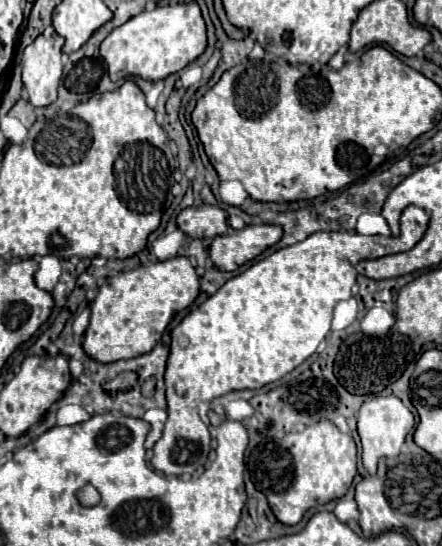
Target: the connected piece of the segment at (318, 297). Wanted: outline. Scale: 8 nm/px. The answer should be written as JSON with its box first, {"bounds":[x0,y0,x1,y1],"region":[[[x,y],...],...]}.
{"bounds":[150,205,426,475],"region":[[[410,205],[400,217],[400,237],[364,237],[354,231],[318,231],[300,243],[268,255],[244,273],[228,279],[212,297],[204,301],[204,305],[200,305],[196,311],[190,311],[172,331],[170,357],[166,367],[168,421],[160,441],[154,445],[154,455],[150,459],[152,465],[166,475],[194,475],[202,471],[212,449],[212,437],[208,427],[198,417],[198,403],[212,401],[214,397],[238,389],[260,389],[296,369],[302,361],[316,353],[320,341],[328,335],[334,307],[340,301],[352,297],[352,289],[356,285],[354,265],[362,259],[378,259],[384,255],[410,251],[426,233],[426,225],[426,211]]]}

